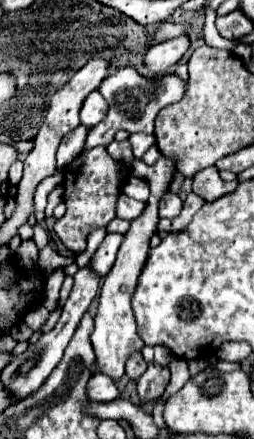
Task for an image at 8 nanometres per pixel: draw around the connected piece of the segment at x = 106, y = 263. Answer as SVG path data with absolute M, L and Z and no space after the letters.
M108 232L106 238L102 240L102 244L98 246L98 250L94 252L94 256L92 256L92 260L90 260L90 268L92 268L100 278L104 278L104 276L110 272L110 268L112 268L112 264L114 264L114 260L116 260L118 246L122 244L122 238L124 238L122 234Z

